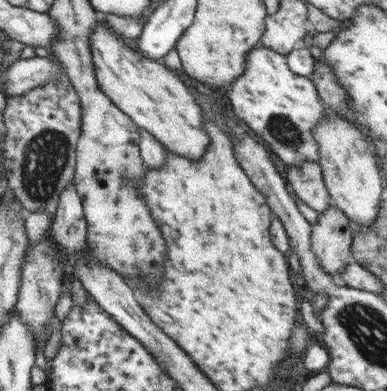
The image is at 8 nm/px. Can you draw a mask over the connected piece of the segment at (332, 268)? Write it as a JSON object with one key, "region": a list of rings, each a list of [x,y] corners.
{"region":[[[336,206],[319,213],[317,224],[311,225],[310,245],[319,267],[327,275],[341,273],[349,264],[355,263],[351,253],[354,225],[347,215]]]}

